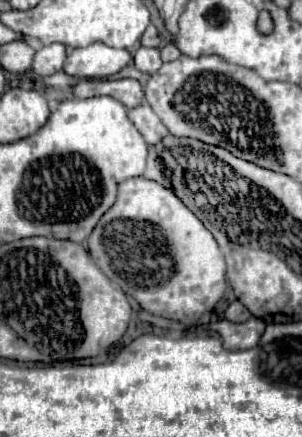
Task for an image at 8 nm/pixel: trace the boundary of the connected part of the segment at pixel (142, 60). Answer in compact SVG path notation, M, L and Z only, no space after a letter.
M139 47L135 51L135 67L143 73L155 73L159 67L163 65L161 61L161 53L159 49L147 49L147 47Z

